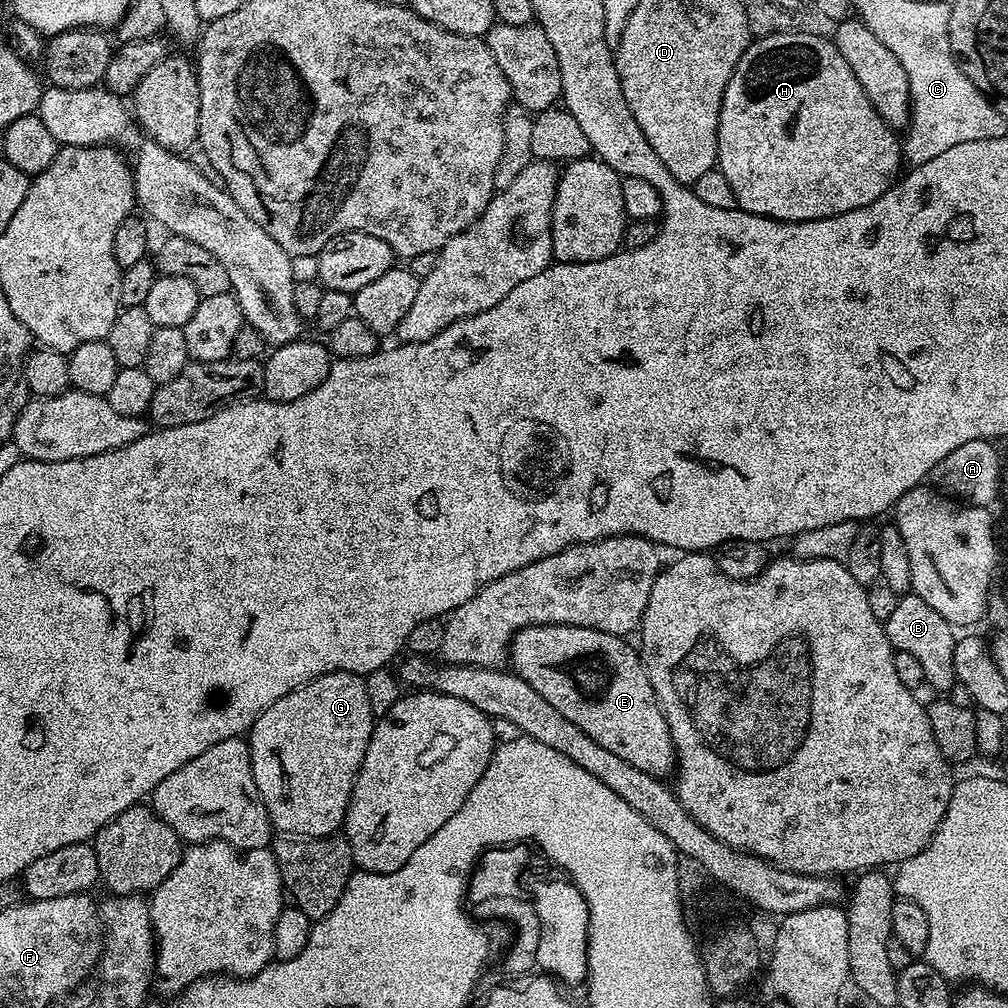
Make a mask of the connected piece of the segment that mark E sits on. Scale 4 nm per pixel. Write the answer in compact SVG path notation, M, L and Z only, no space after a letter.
M535 624L517 632L512 639L510 668L530 682L530 686L534 686L534 690L538 690L538 694L542 694L542 698L554 706L554 710L562 713L569 722L574 722L582 734L590 734L598 746L610 750L610 754L618 754L618 758L630 762L630 766L646 770L646 774L668 778L676 767L676 747L639 651L633 645L631 648L628 642L625 637L606 634L597 628L573 624Z

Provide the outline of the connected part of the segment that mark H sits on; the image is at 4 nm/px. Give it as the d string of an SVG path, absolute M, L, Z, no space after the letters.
M791 32L790 34L774 34L753 39L742 58L736 63L734 74L726 86L726 94L722 98L722 110L718 118L718 154L716 163L722 174L734 186L736 207L743 212L768 216L772 220L821 220L838 214L846 214L850 210L858 210L862 206L870 206L874 198L878 198L896 183L901 175L902 140L897 129L891 128L874 110L870 98L866 98L866 90L862 90L862 82L854 78L854 70L846 66L846 58L838 54L835 43L827 40L827 35L814 32Z

